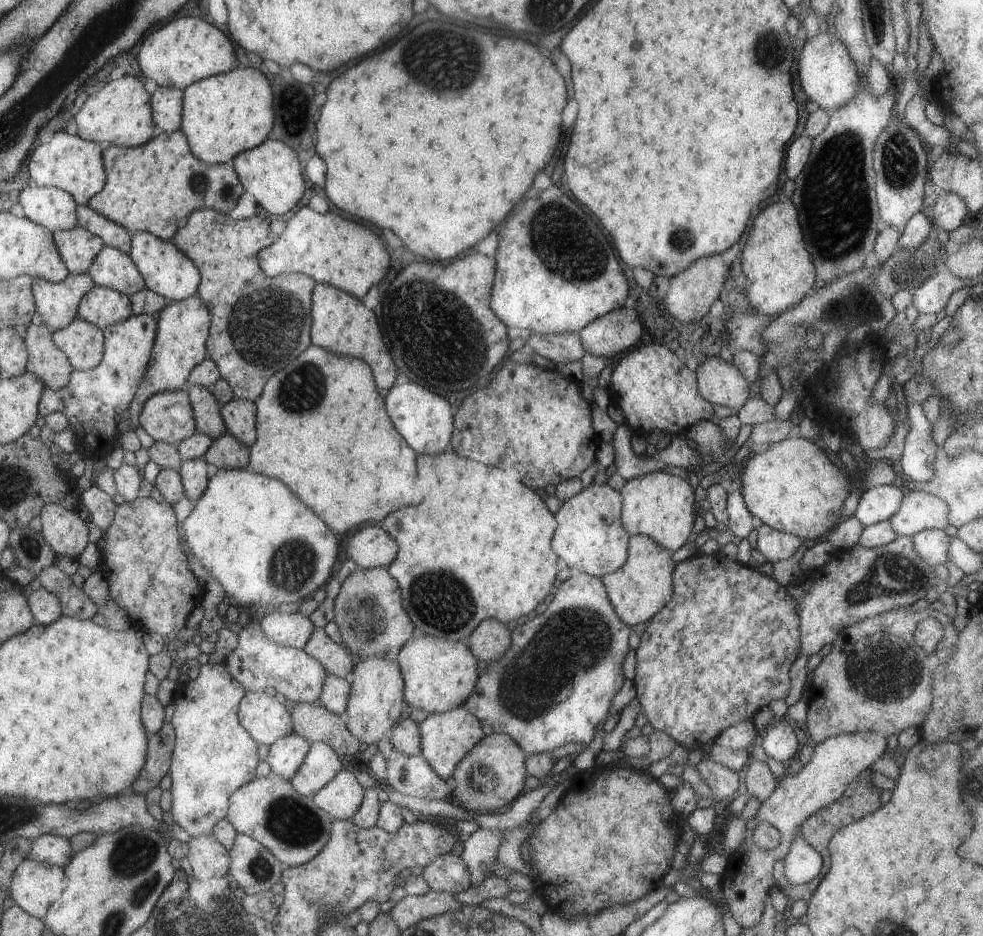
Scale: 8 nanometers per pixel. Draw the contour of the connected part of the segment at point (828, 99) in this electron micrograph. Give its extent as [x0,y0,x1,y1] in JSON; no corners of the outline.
[798,31,858,112]

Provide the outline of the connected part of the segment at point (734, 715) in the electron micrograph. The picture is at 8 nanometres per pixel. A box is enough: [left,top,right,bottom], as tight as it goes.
[632,552,799,751]

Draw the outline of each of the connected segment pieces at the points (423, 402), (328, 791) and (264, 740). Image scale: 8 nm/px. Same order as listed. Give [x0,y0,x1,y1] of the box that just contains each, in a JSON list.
[[385,382,453,455],[311,770,364,820],[237,691,292,748]]

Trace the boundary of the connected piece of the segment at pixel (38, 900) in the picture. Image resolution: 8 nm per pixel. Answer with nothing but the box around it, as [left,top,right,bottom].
[9,859,67,920]

